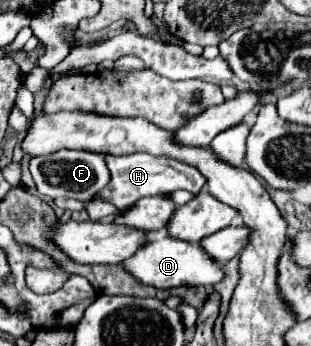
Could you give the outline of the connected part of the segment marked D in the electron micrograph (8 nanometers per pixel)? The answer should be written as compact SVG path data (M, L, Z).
M160 237L146 243L142 249L138 249L134 257L124 261L124 269L136 281L144 285L154 285L160 289L170 289L170 287L180 287L180 285L186 285L186 287L202 285L208 289L224 279L224 267L218 261L214 261L214 257L210 257L200 245L172 239L172 237Z

